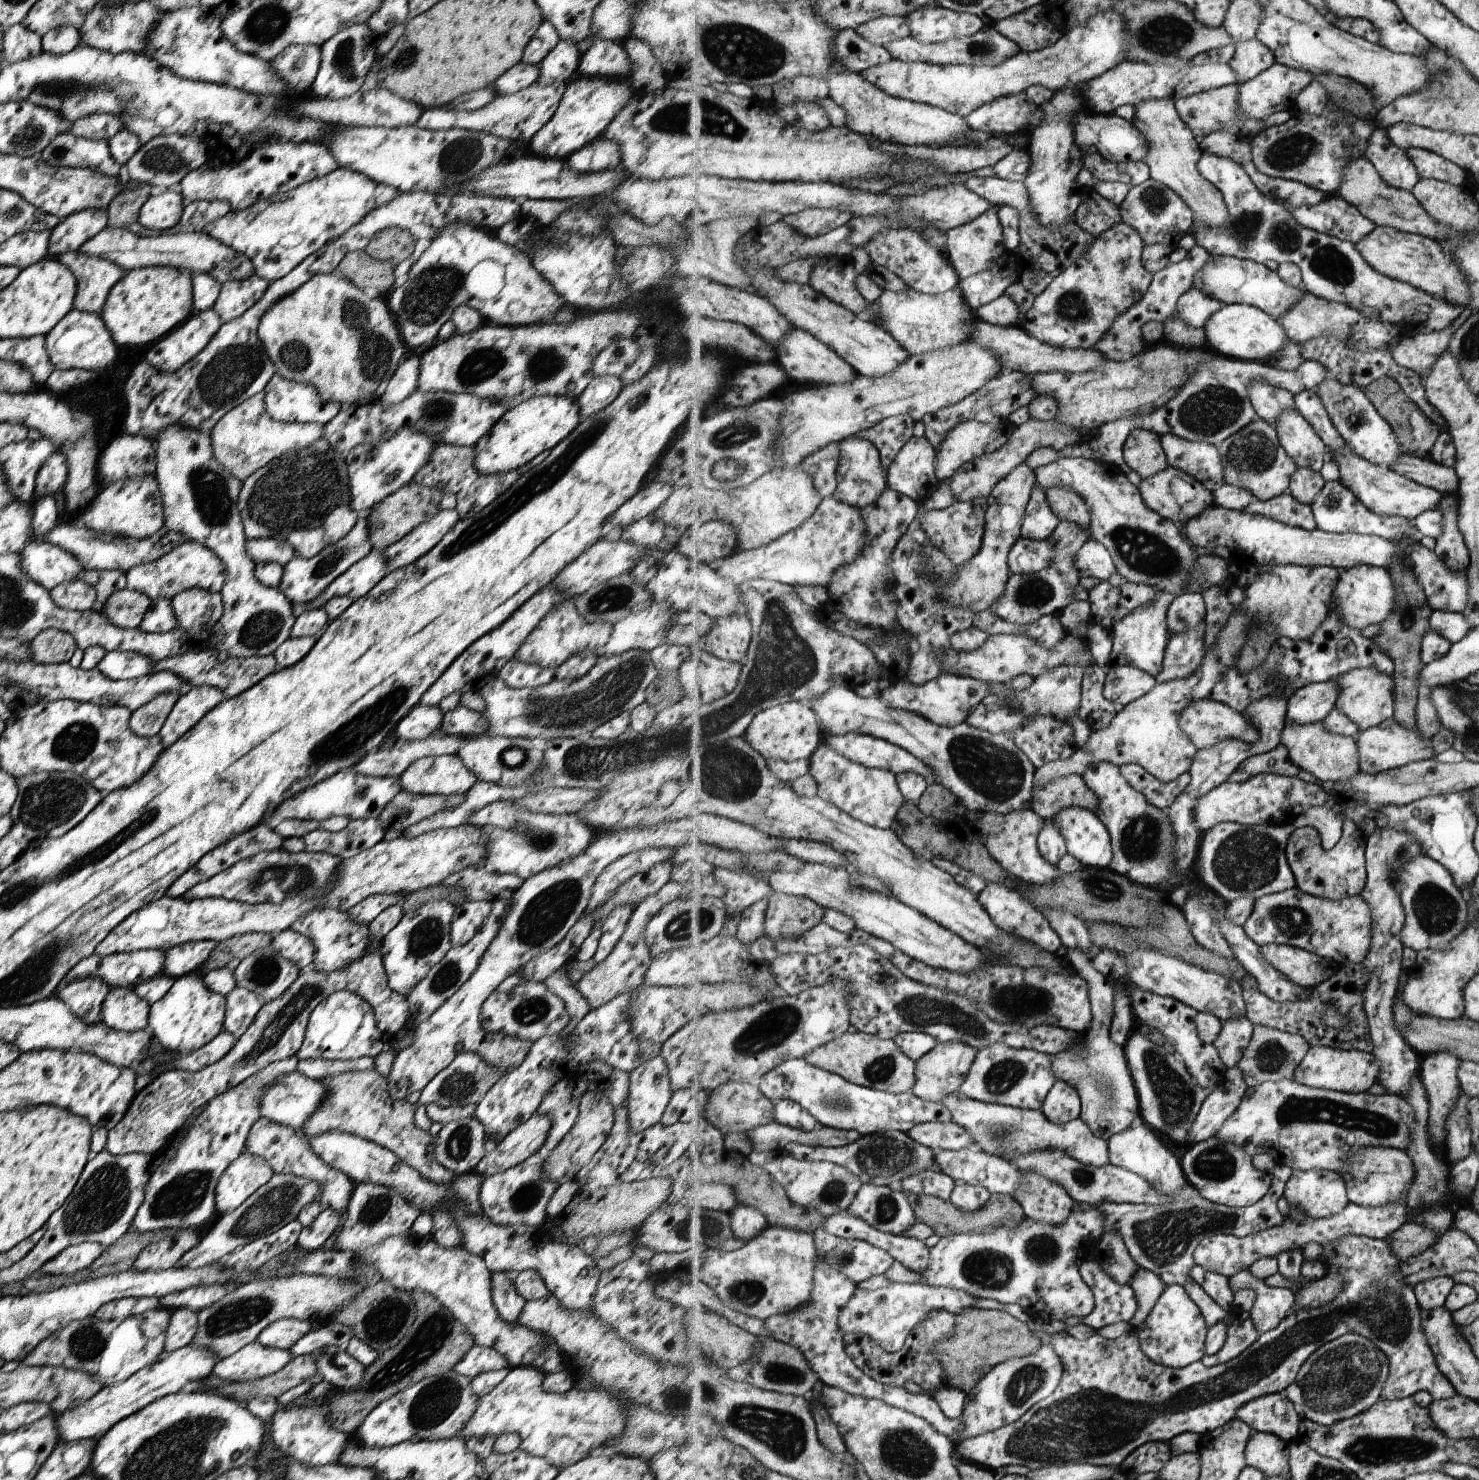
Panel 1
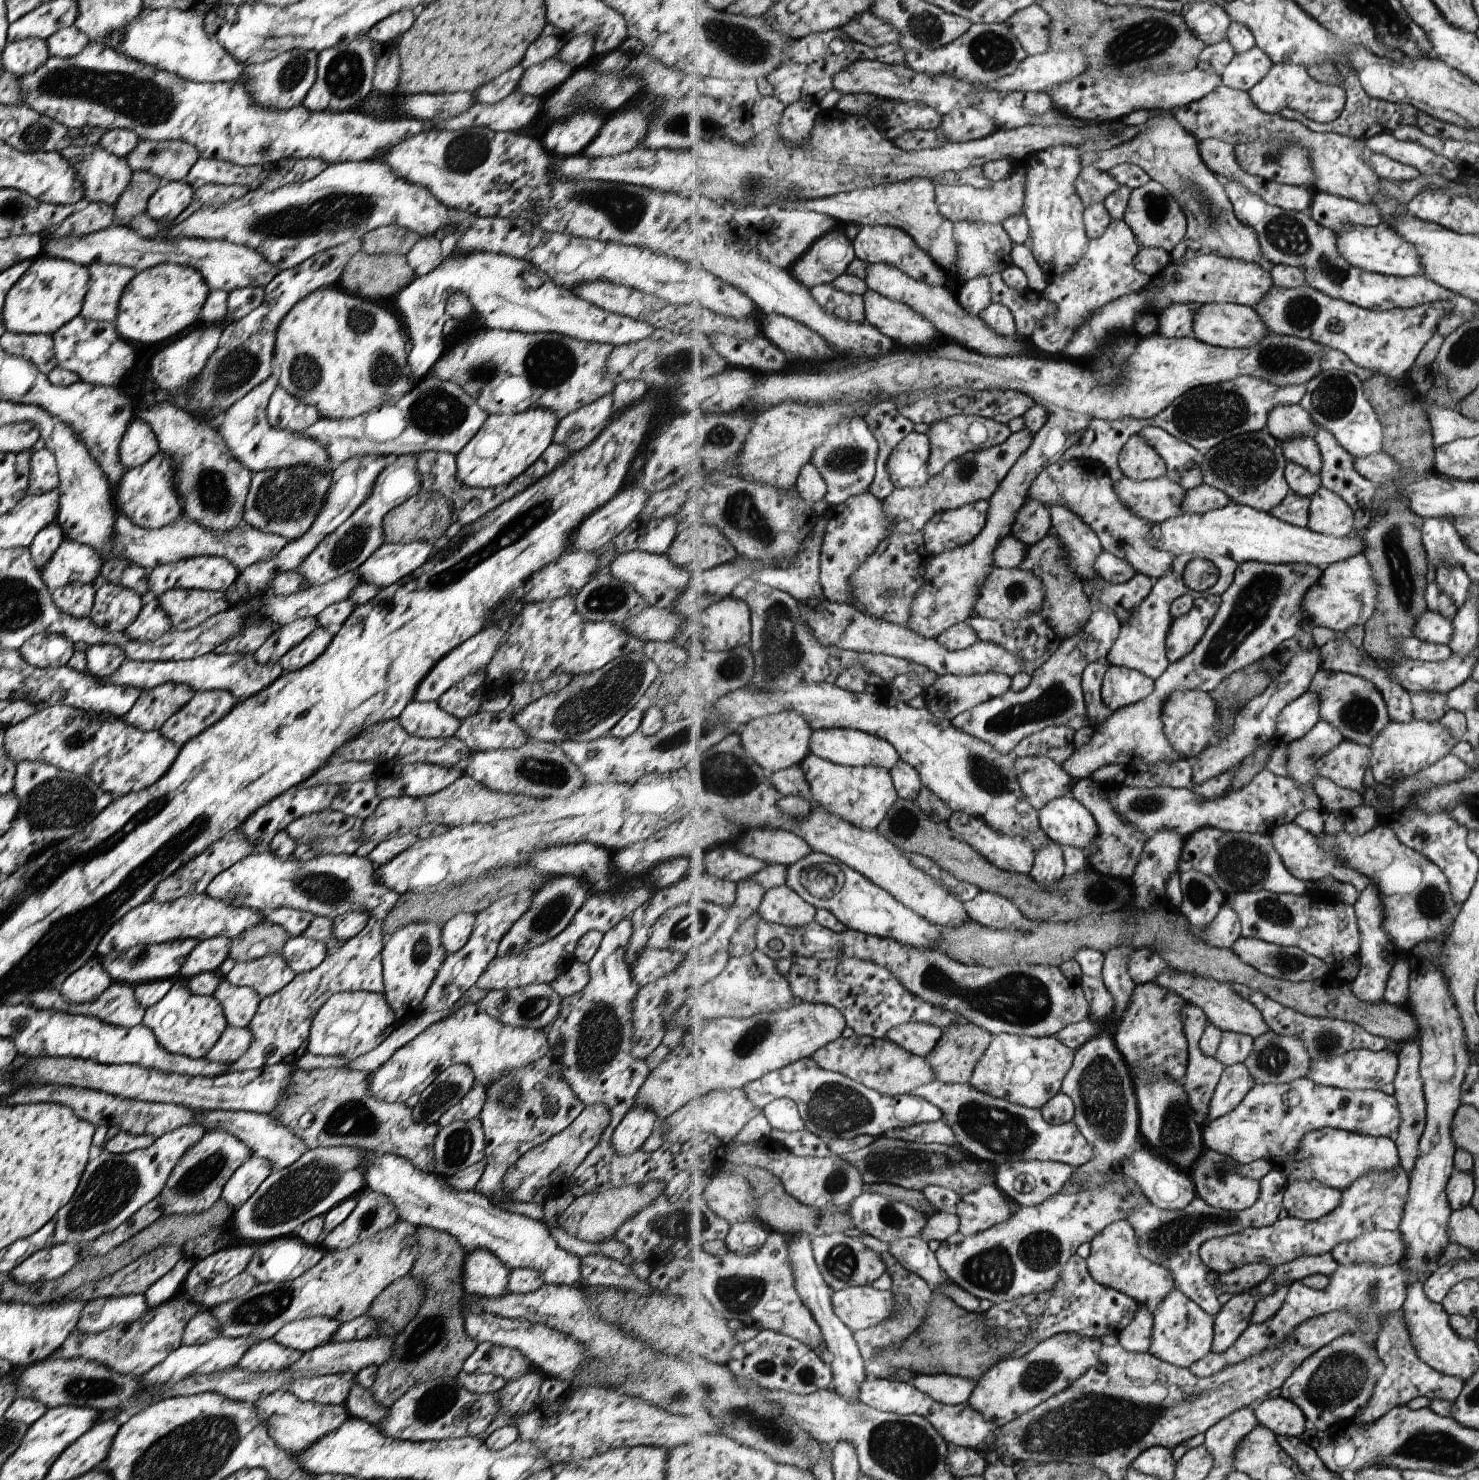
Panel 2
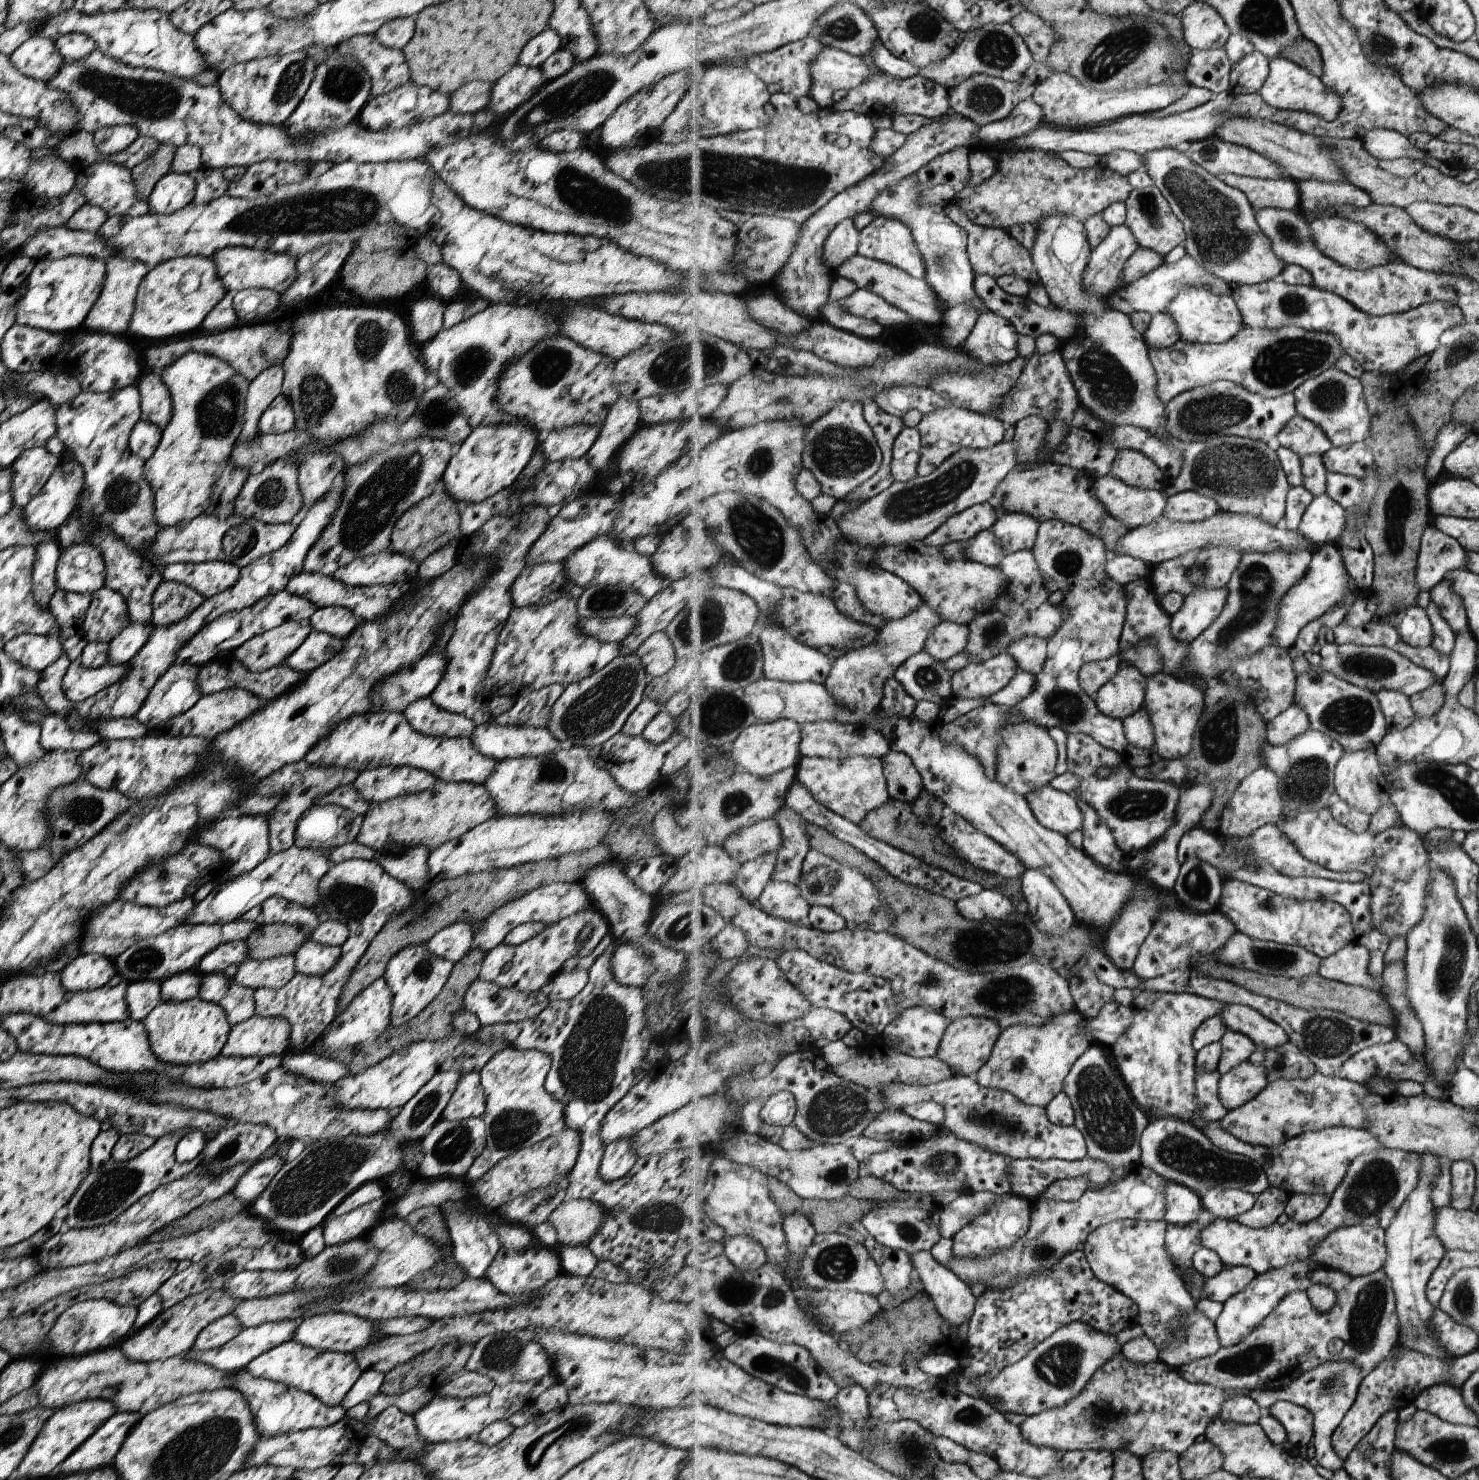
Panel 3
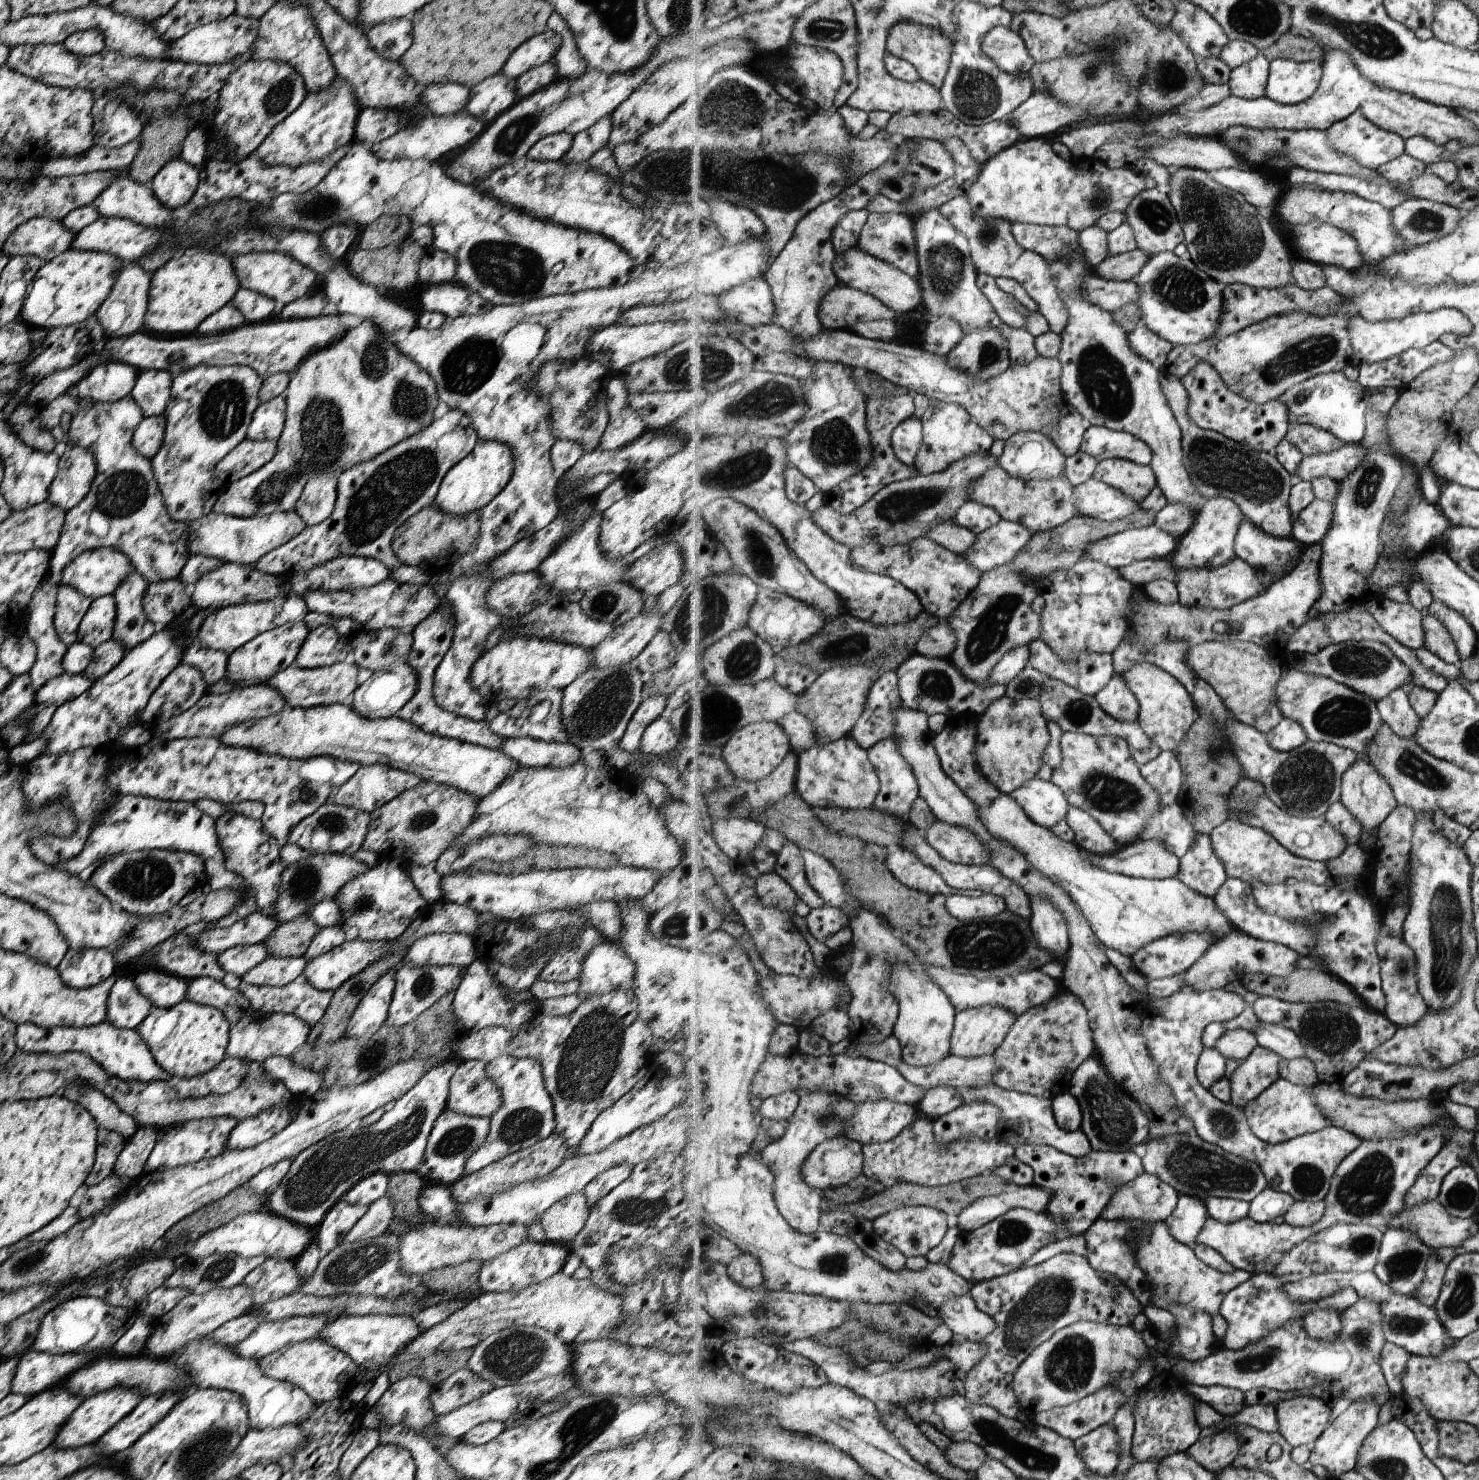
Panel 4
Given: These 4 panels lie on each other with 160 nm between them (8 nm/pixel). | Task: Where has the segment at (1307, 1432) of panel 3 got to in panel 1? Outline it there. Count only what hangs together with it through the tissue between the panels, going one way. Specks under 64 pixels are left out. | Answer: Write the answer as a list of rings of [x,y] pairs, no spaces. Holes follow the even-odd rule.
[[[1281,1393],[1248,1402],[1238,1410],[1236,1417],[1247,1422],[1253,1432],[1276,1434],[1288,1443],[1297,1439],[1302,1419],[1295,1403]]]

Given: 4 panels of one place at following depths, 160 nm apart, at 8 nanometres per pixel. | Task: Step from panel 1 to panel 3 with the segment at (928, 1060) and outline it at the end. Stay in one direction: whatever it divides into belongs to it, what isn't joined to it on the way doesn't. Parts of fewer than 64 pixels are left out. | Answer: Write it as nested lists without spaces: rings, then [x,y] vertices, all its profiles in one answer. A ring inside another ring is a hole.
[[[969,1016],[953,1020],[947,1028],[947,1033],[943,1036],[943,1042],[939,1046],[936,1058],[941,1062],[947,1062],[947,1065],[951,1066],[957,1075],[974,1076],[989,1062],[1002,1031],[1003,1028],[999,1026],[999,1022],[991,1018]]]

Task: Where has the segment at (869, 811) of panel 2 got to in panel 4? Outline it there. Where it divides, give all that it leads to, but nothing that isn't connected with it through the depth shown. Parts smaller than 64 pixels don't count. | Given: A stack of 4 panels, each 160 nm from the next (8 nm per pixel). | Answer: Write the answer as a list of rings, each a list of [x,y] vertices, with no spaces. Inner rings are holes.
[[[852,736],[826,745],[815,745],[798,755],[796,791],[814,807],[840,809],[871,809],[880,791],[878,770],[863,748]]]

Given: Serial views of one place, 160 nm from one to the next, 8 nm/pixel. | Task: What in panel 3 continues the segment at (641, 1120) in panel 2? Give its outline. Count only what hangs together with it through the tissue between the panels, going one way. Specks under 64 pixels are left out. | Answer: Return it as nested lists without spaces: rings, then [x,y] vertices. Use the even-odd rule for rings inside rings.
[[[630,1138],[609,1142],[604,1146],[598,1174],[604,1180],[618,1180],[623,1178],[635,1161],[637,1156]]]

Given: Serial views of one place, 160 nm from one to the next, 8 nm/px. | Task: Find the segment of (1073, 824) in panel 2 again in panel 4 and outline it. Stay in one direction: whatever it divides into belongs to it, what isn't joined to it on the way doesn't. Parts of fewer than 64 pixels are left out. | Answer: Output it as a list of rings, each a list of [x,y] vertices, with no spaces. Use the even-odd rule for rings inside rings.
[[[1033,777],[1009,795],[1039,826],[1051,828],[1059,820],[1066,820],[1071,804],[1066,794],[1053,781]]]

